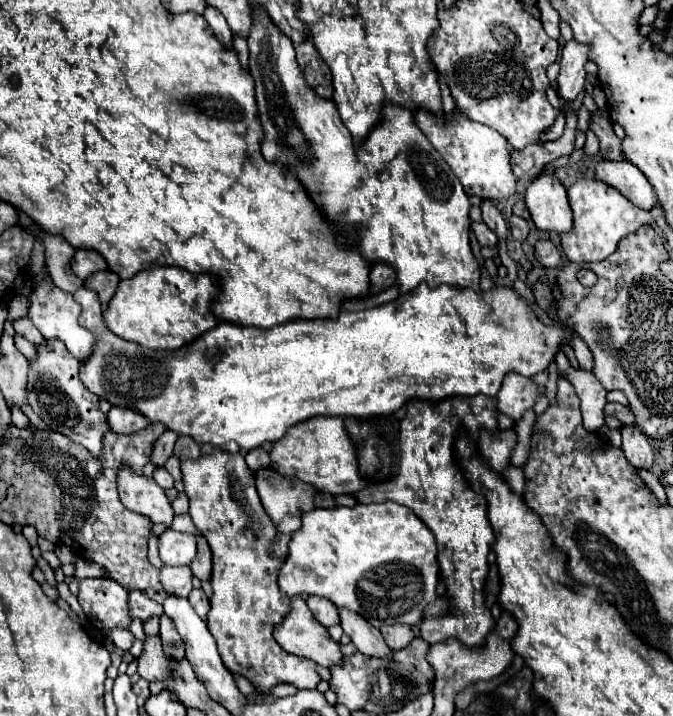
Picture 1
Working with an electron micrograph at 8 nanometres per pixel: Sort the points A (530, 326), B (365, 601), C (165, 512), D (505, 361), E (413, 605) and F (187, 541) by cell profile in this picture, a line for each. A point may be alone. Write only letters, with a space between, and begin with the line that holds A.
A D
B E
C
F

